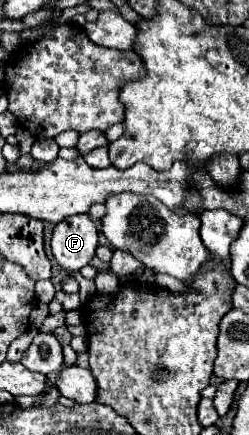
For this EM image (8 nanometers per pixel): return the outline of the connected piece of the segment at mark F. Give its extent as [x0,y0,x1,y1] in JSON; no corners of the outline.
[51,215,97,275]

